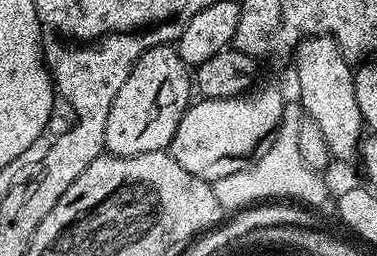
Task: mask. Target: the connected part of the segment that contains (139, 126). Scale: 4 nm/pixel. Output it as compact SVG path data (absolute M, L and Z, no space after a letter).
M164 43L147 49L141 55L141 59L137 59L133 71L129 71L129 79L125 79L121 91L117 91L117 99L113 99L109 123L105 125L104 150L113 157L132 157L166 150L185 115L187 106L192 104L191 93L193 94L193 73L181 59L178 48L174 44Z

